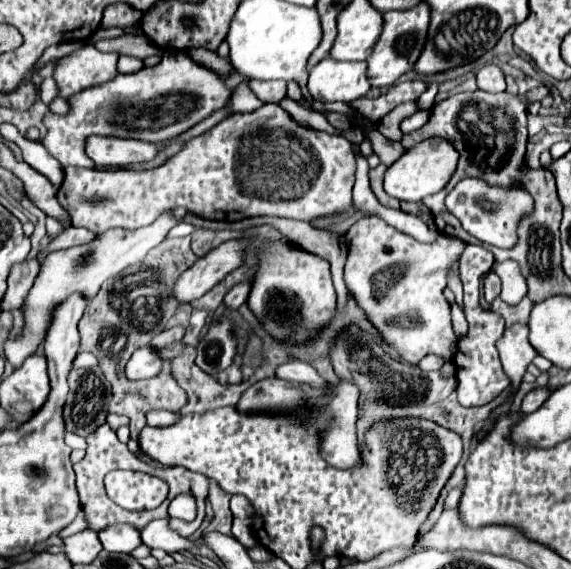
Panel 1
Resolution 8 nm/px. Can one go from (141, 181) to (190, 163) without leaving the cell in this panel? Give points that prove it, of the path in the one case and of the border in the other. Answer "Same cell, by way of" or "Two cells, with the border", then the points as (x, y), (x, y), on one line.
Same cell, by way of (161, 176), (177, 170)

